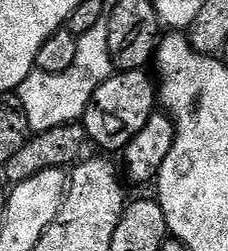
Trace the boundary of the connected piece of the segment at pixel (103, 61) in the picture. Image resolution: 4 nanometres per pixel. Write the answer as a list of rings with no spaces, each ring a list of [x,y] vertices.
[[[104,20],[79,38],[77,60],[73,62],[73,67],[69,67],[69,71],[61,71],[61,75],[32,71],[19,84],[17,92],[25,106],[25,119],[29,119],[32,134],[49,131],[49,127],[78,122],[89,107],[89,99],[93,99],[93,91],[97,91],[97,87],[109,80],[114,72],[116,67],[109,55],[109,23]]]

